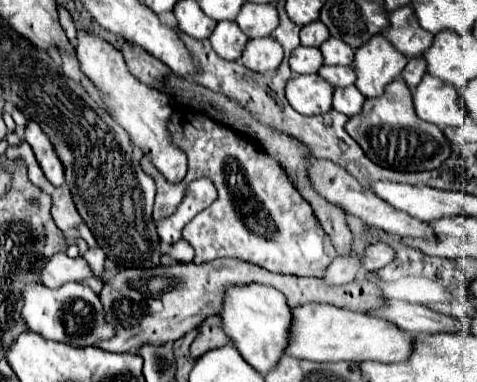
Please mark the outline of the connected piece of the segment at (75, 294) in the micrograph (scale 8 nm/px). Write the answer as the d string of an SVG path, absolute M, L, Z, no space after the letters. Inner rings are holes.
M68 282L60 288L48 288L44 284L26 284L22 288L22 320L30 330L42 334L42 338L66 342L70 346L92 346L100 340L112 338L114 328L106 326L104 310L98 294L82 282Z

